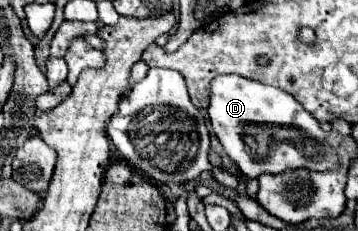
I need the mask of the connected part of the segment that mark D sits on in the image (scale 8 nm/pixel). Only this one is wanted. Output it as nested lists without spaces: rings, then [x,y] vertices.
[[[235,74],[215,76],[215,80],[211,80],[207,112],[213,132],[227,156],[249,178],[257,178],[263,172],[277,174],[301,166],[311,170],[331,170],[339,164],[335,150],[323,144],[325,132],[319,128],[319,122],[291,94],[275,86],[265,86]]]

